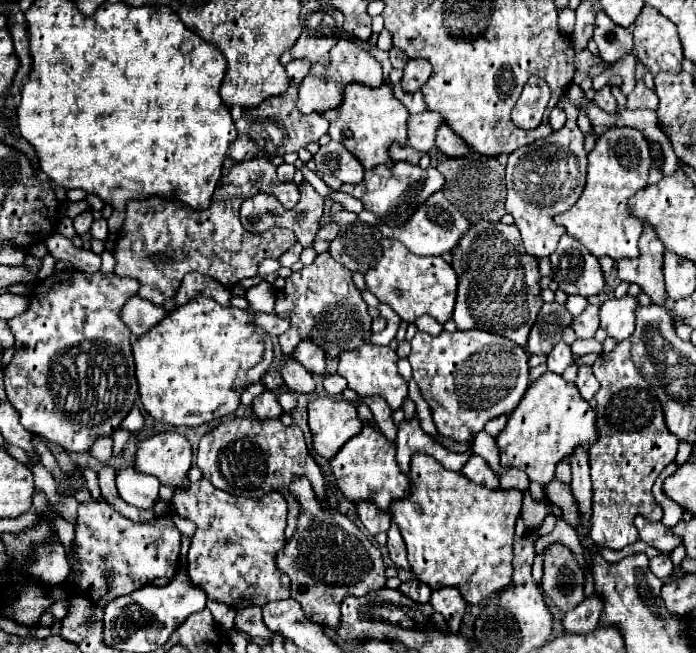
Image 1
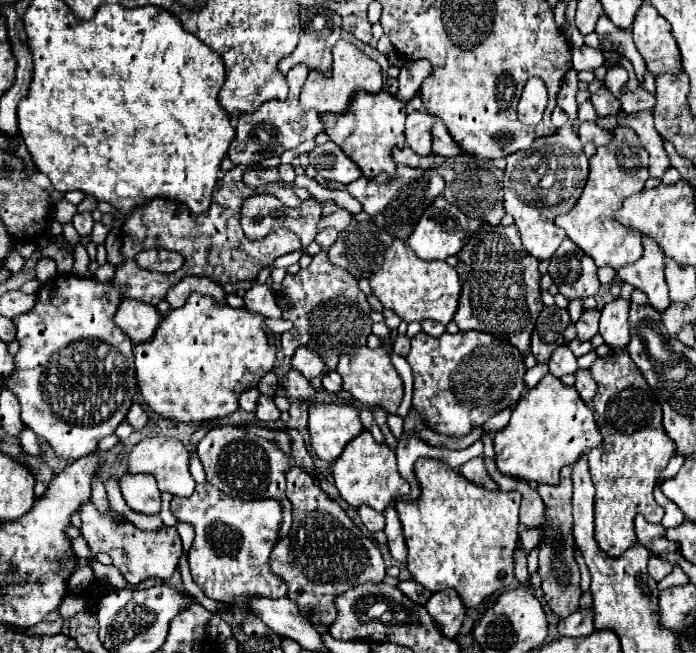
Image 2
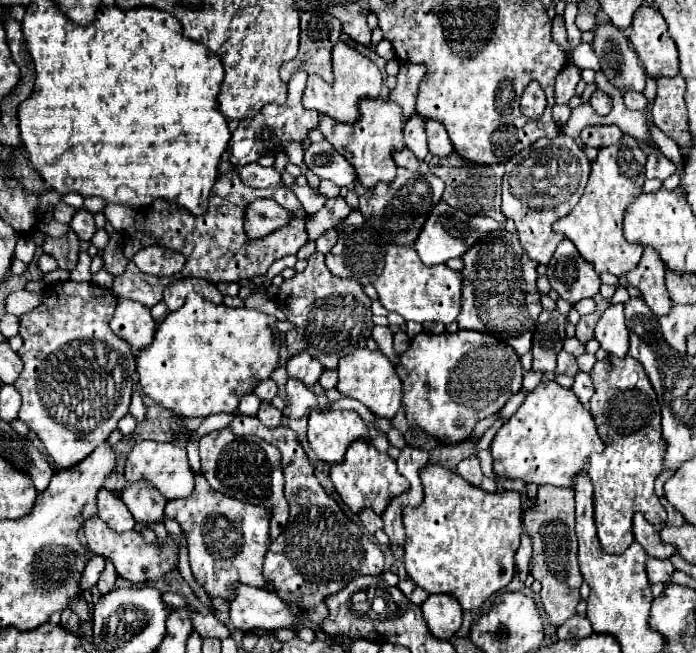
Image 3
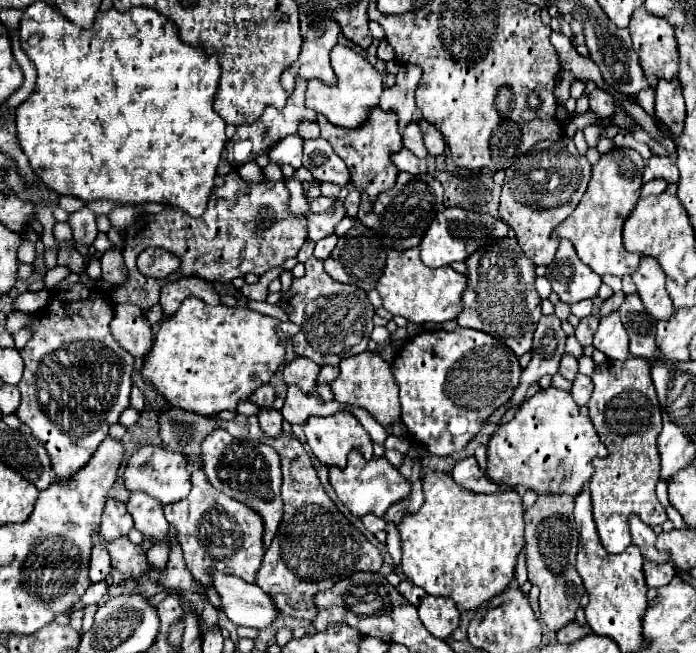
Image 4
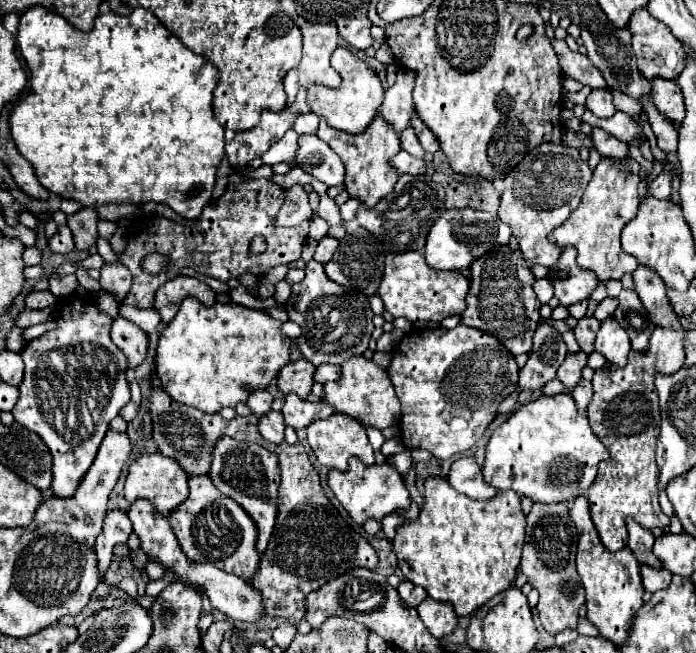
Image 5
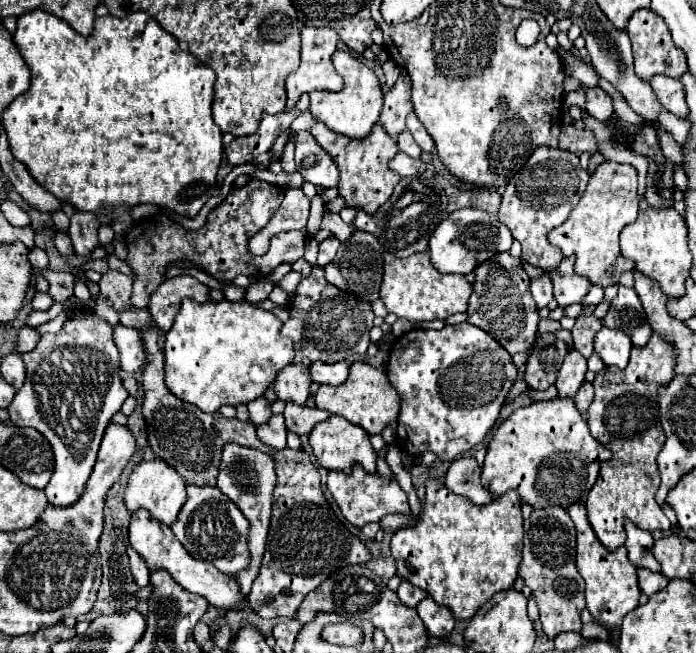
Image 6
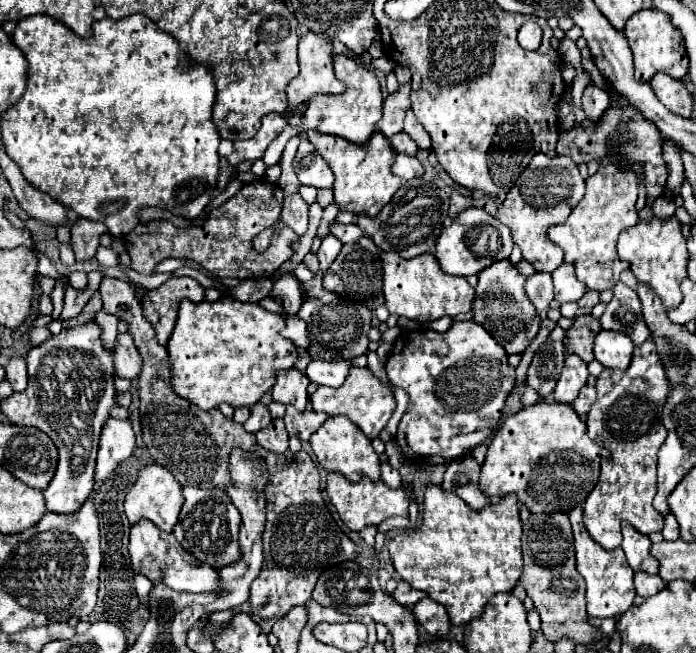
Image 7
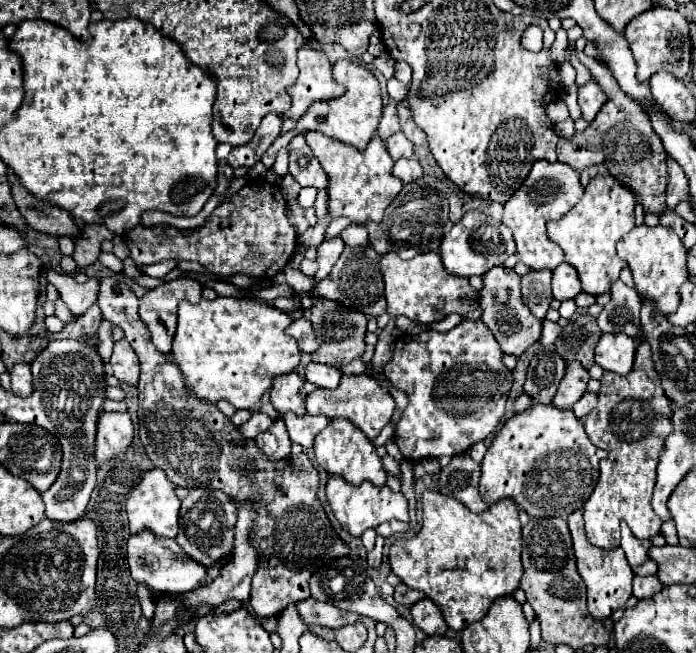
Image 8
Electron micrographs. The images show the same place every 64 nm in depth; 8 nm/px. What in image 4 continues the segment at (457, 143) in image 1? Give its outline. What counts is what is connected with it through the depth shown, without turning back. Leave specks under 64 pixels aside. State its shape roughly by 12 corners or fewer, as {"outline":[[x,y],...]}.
{"outline":[[418,118],[424,130],[424,144],[430,156],[448,150],[440,132],[432,122]]}

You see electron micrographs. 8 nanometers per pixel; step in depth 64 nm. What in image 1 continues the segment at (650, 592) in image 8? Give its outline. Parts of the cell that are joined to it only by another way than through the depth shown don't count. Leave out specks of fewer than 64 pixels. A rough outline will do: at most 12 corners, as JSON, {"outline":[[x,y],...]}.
{"outline":[[668,554],[650,558],[650,570],[658,578],[668,578],[674,572]]}

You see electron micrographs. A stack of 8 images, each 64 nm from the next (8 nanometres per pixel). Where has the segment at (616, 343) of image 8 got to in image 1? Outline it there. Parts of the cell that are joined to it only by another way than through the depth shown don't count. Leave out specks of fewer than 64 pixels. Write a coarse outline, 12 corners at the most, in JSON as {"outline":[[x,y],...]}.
{"outline":[[610,298],[600,306],[600,326],[626,340],[634,332],[638,300]]}

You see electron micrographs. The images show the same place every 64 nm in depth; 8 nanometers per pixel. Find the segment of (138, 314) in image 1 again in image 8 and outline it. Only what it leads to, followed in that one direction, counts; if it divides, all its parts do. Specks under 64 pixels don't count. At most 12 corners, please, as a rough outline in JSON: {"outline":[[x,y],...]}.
{"outline":[[126,338],[114,344],[110,358],[120,382],[136,384],[140,362]]}

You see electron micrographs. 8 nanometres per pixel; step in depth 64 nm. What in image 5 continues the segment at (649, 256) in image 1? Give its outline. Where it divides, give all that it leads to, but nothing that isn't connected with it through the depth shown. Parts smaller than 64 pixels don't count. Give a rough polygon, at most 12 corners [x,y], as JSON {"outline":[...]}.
{"outline":[[638,266],[634,286],[656,326],[680,328],[666,284]]}

